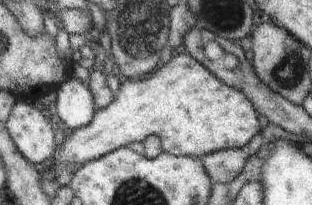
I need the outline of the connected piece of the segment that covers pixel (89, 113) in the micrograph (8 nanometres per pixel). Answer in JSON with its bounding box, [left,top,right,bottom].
[54,78,100,131]

